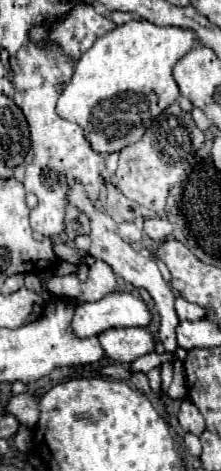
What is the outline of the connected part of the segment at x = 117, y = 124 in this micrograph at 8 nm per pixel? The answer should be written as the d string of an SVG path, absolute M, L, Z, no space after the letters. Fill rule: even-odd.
M146 20L126 22L100 36L76 62L74 76L58 98L58 114L82 126L86 140L98 154L120 152L138 142L152 120L178 96L172 78L174 64L196 46L194 32L154 26Z

